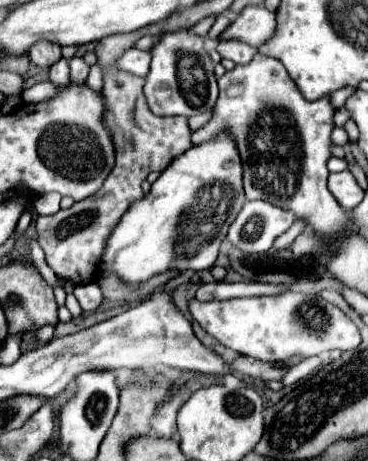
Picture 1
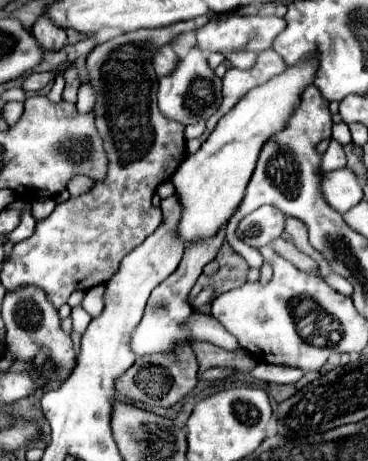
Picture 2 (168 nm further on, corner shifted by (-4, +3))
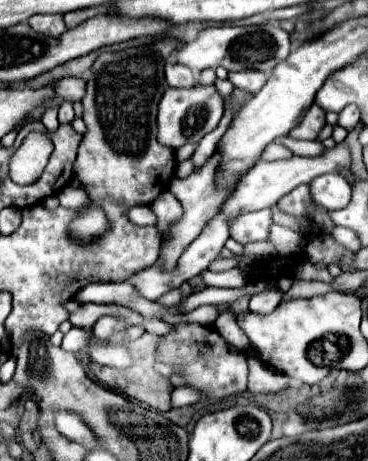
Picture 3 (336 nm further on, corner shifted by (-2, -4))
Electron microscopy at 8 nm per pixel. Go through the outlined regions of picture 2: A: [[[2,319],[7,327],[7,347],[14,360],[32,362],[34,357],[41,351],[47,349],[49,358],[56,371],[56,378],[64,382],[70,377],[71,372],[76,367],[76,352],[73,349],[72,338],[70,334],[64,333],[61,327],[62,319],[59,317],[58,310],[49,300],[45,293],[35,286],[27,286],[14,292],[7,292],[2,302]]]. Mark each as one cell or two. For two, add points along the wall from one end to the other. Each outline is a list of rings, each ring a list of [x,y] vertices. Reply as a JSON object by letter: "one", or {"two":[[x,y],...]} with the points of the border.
{"A":"one"}

